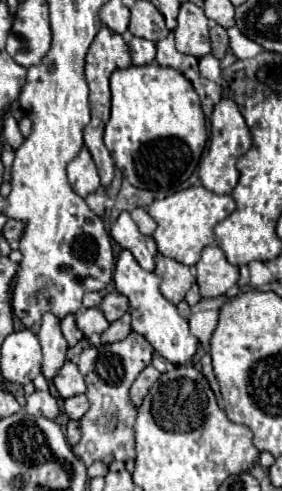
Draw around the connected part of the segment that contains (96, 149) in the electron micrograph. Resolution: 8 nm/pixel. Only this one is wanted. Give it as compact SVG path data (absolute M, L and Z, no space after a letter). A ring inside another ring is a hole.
M100 27L100 31L94 37L85 58L85 77L86 81L88 81L88 87L90 87L90 113L92 113L92 119L84 127L84 145L92 153L92 159L94 159L96 167L98 167L98 173L100 173L100 179L102 179L102 187L110 185L110 181L114 177L114 161L112 161L112 157L110 157L110 153L108 153L108 149L104 147L104 141L102 141L104 127L106 127L106 123L110 119L110 87L108 87L108 81L110 81L110 75L116 69L130 67L130 65L132 65L132 61L130 61L128 45L122 39L122 35L118 35L116 31L110 31L108 27Z

